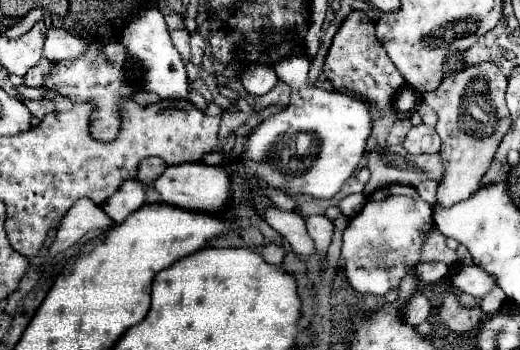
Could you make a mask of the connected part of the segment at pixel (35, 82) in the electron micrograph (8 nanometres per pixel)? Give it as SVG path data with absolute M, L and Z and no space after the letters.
M43 58L37 66L33 66L33 68L25 74L25 84L27 84L27 86L43 86L43 80L45 80L45 76L51 74L49 70L51 70L53 64L55 64L53 60Z

